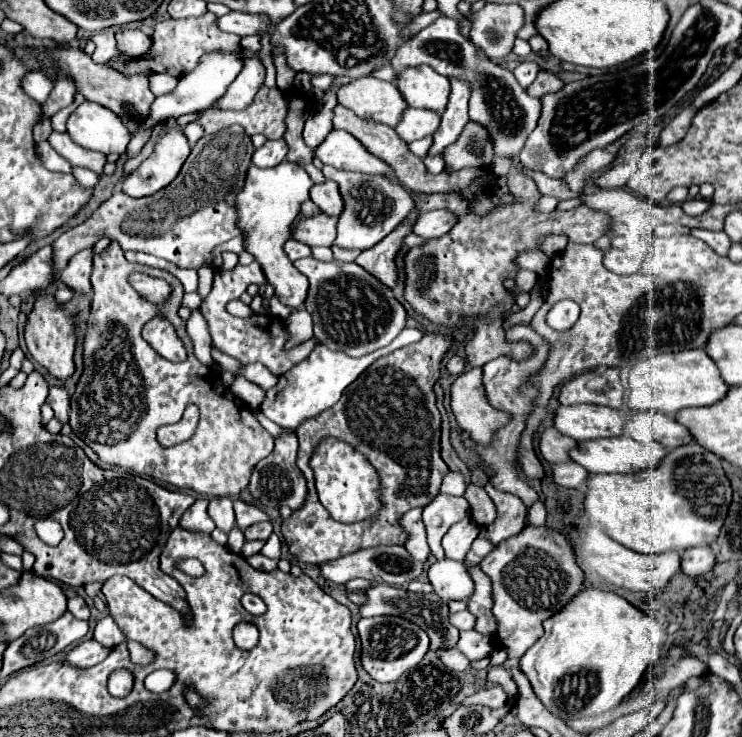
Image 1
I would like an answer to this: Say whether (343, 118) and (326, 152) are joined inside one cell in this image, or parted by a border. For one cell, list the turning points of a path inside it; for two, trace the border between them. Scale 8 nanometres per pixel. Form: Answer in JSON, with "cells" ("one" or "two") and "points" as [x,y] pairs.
{"cells":"two","points":[[333,129],[347,131],[350,135],[353,135],[372,155],[393,167],[393,176]]}

